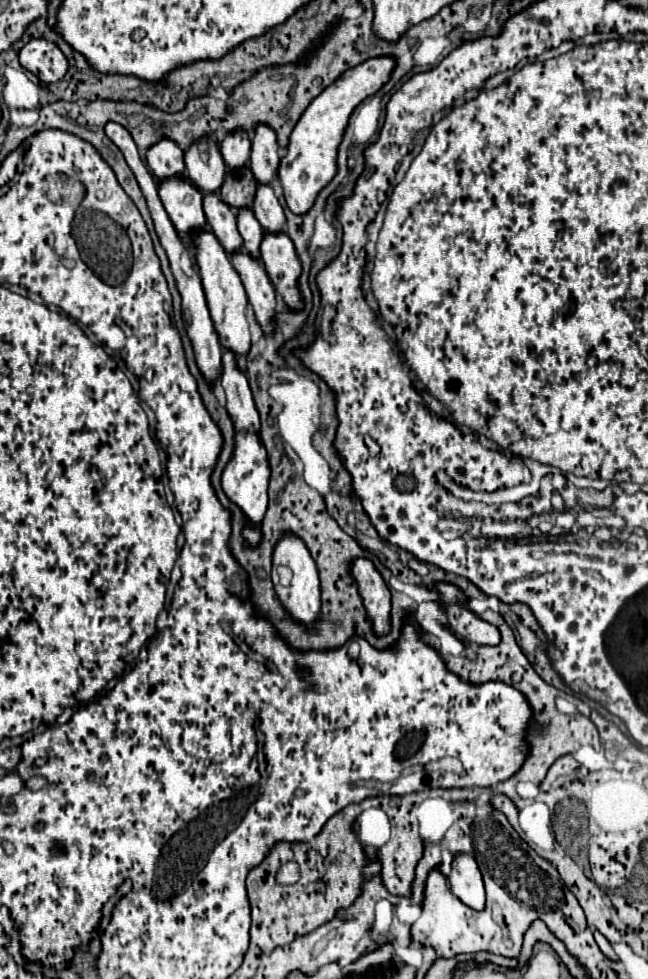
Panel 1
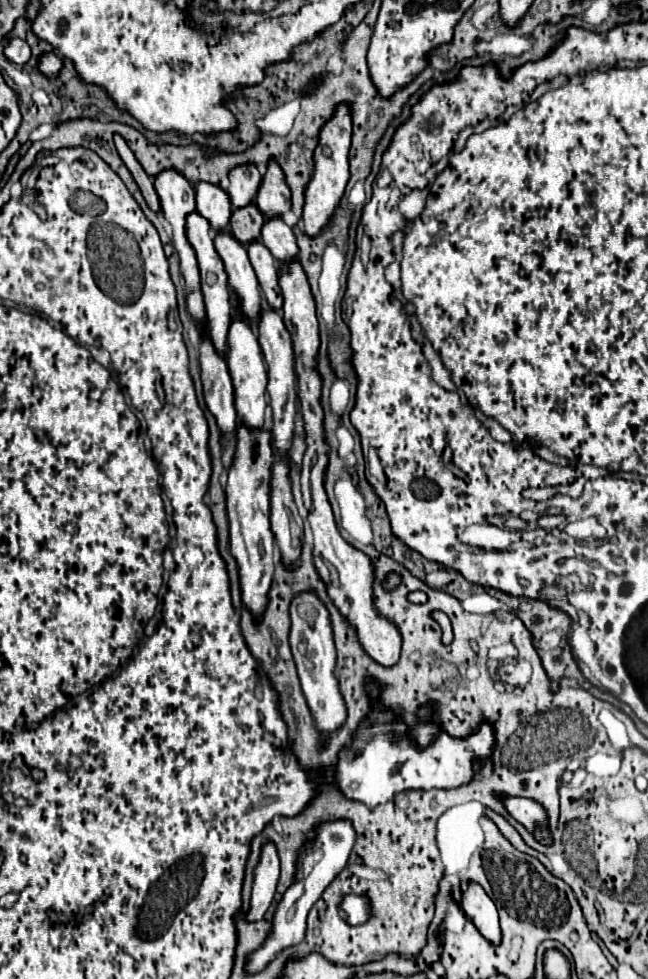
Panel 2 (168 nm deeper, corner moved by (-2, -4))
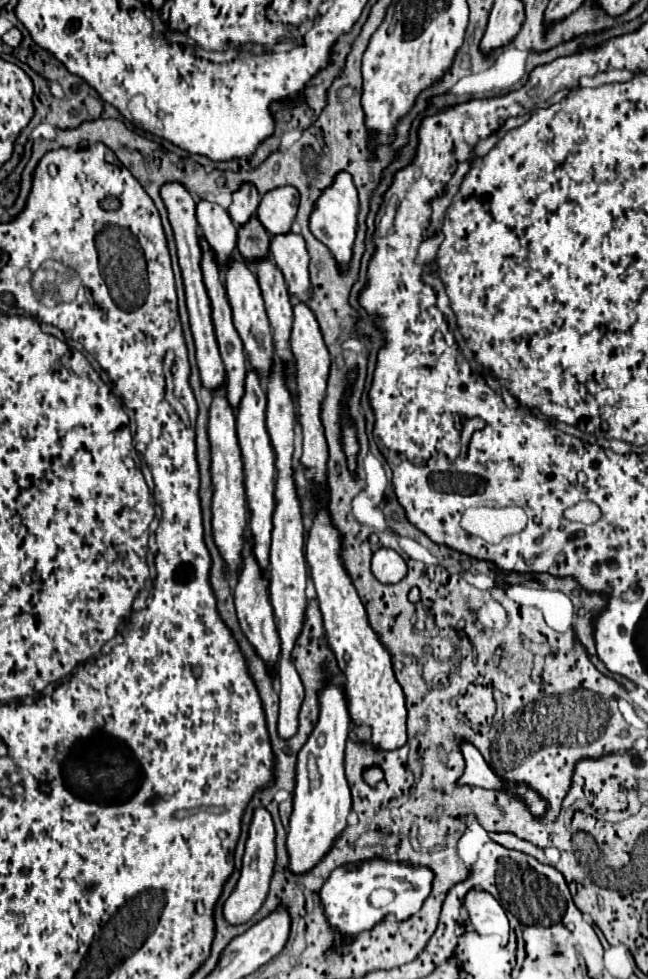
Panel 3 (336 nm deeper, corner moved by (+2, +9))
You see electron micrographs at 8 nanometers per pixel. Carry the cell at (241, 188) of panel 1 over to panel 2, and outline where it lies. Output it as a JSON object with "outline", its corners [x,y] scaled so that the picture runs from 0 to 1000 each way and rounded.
{"outline":[[[386,208],[380,212],[361,215],[355,225],[355,235],[370,249],[386,249],[392,247],[392,243],[401,245],[404,229],[407,229],[404,217],[395,212],[395,208]]]}

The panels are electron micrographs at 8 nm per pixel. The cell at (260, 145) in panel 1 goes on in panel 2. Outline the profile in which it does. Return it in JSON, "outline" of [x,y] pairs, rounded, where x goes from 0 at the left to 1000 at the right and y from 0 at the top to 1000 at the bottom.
{"outline":[[[426,165],[414,168],[407,178],[407,186],[398,194],[395,202],[398,215],[404,215],[407,223],[432,223],[438,217],[448,215],[448,192],[438,186],[438,176]]]}

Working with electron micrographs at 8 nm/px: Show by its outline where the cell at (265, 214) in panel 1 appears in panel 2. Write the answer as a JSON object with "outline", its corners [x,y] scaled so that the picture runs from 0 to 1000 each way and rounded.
{"outline":[[[432,223],[410,225],[404,233],[404,249],[423,259],[432,268],[451,268],[460,264],[457,241],[448,231],[441,231]]]}

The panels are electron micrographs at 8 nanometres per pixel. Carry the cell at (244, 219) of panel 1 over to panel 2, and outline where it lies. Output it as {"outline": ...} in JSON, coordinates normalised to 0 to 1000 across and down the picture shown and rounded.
{"outline":[[[389,247],[380,251],[380,255],[414,313],[423,319],[435,319],[435,302],[432,302],[435,296],[429,292],[429,266],[417,259],[417,255],[410,255],[404,247]]]}

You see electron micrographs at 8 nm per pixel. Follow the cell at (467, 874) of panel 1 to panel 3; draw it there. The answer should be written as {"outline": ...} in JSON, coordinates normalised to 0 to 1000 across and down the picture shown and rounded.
{"outline":[[[725,908],[716,916],[716,926],[725,935],[728,947],[738,951],[738,955],[759,955],[772,959],[772,965],[784,963],[784,939],[772,922],[744,908]]]}

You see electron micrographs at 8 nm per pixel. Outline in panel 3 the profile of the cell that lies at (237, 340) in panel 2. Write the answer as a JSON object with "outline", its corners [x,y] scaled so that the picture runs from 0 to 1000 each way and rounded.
{"outline":[[[383,377],[377,389],[377,403],[364,416],[364,434],[367,450],[373,459],[377,483],[380,483],[380,510],[386,520],[386,544],[389,544],[389,563],[404,581],[414,581],[414,561],[417,561],[417,542],[420,542],[420,522],[423,522],[423,461],[410,440],[410,401],[404,397],[395,377]]]}

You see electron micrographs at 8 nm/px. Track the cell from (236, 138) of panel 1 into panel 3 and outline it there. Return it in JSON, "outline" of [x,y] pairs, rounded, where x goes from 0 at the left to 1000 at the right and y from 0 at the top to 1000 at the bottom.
{"outline":[[[373,187],[358,197],[358,209],[352,211],[352,218],[364,230],[377,230],[392,218],[401,207],[398,193],[389,187]]]}

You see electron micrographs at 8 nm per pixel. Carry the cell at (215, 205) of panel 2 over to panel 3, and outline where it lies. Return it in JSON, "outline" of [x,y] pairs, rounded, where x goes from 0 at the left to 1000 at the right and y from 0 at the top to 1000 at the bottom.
{"outline":[[[309,203],[302,209],[302,222],[309,234],[333,258],[336,271],[346,275],[349,267],[361,260],[364,252],[364,230],[355,224],[352,216],[336,207],[324,207],[321,203]]]}

